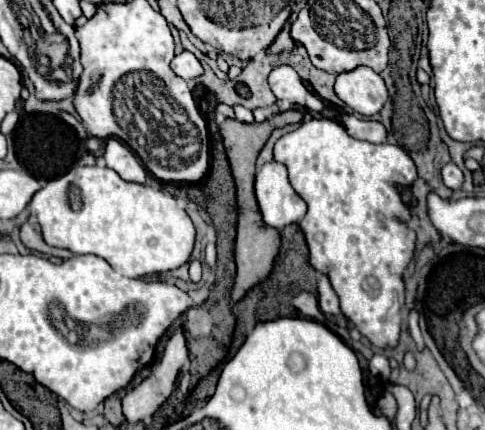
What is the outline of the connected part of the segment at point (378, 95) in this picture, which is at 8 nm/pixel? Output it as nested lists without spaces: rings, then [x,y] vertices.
[[[358,66],[356,70],[338,74],[334,90],[342,102],[364,116],[380,112],[380,108],[388,100],[388,90],[382,76],[366,66]]]

